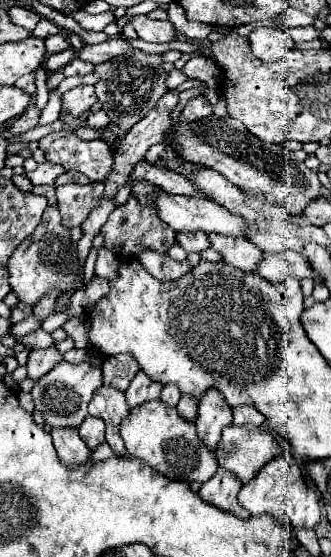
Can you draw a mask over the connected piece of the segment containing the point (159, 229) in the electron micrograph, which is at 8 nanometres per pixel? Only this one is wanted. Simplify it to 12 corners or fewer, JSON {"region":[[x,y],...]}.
{"region":[[135,195],[101,227],[121,261],[167,253],[175,231]]}

